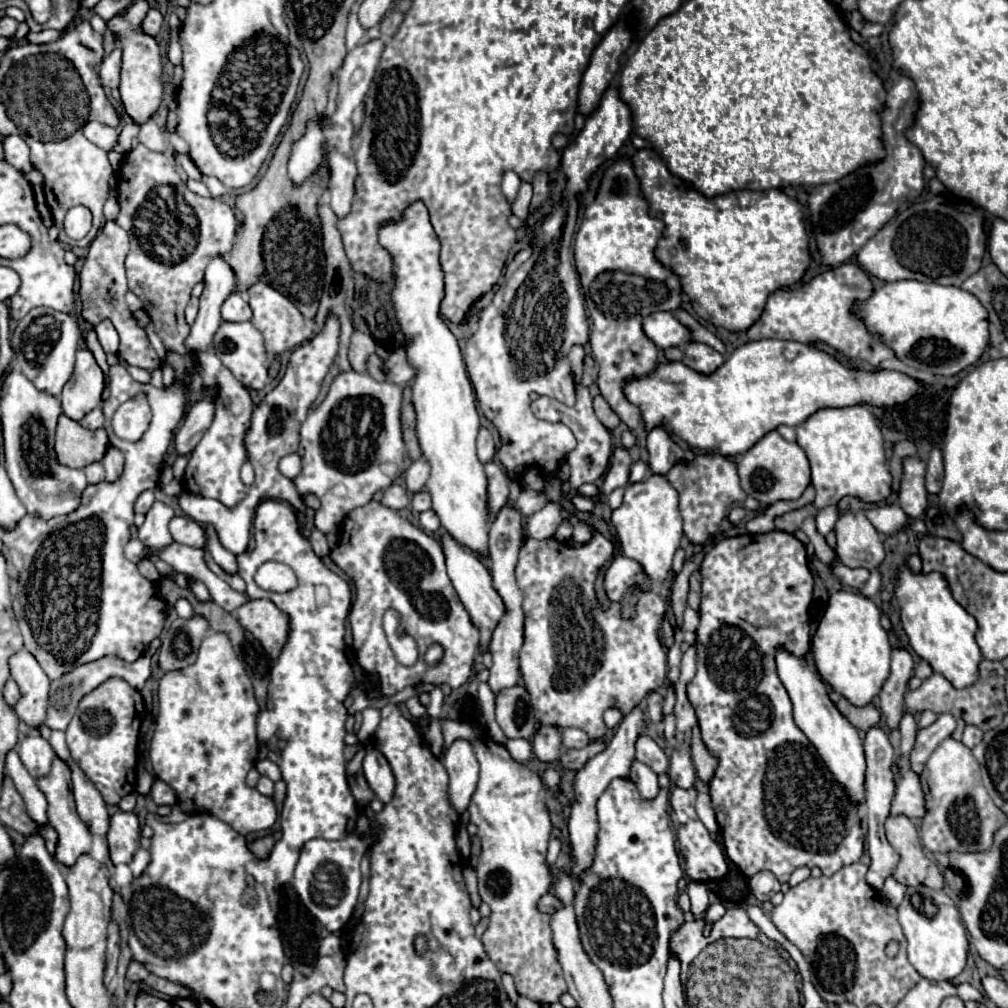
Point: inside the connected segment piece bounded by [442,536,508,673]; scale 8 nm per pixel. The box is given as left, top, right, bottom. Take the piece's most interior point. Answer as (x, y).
(473, 582)

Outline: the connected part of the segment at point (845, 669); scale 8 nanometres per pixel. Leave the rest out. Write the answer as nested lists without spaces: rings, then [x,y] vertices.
[[[836,592],[812,638],[812,656],[826,684],[842,694],[850,704],[864,708],[880,694],[890,674],[890,636],[880,626],[878,606],[860,592]]]

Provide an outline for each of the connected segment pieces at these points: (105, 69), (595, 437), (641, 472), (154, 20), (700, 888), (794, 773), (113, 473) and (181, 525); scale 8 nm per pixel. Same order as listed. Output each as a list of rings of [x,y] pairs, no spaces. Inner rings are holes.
[[[114,48],[100,64],[100,78],[102,84],[108,88],[118,88],[120,84],[120,48]]]
[[[578,384],[576,386],[576,404],[570,408],[566,404],[562,404],[556,398],[550,396],[540,396],[538,404],[542,404],[542,420],[566,420],[566,424],[574,430],[574,436],[578,440],[576,450],[572,450],[568,454],[568,466],[570,466],[570,488],[576,492],[576,488],[584,482],[596,482],[600,476],[604,476],[610,456],[612,456],[612,440],[610,440],[610,432],[602,426],[602,422],[596,418],[594,410],[592,410],[592,396],[588,392],[586,386]],[[554,412],[560,412],[560,416],[554,416]]]
[[[634,462],[632,464],[632,470],[630,470],[630,480],[628,480],[628,484],[636,484],[636,482],[642,482],[642,480],[646,480],[650,476],[650,470],[648,470],[648,464],[644,464],[644,462]]]
[[[152,8],[152,10],[148,12],[148,16],[146,16],[146,20],[142,22],[142,30],[144,30],[146,34],[150,34],[150,36],[156,36],[156,34],[160,32],[160,28],[162,28],[162,22],[164,22],[162,12],[160,12],[158,8]]]
[[[690,882],[686,888],[690,902],[692,902],[692,914],[694,918],[704,918],[706,908],[708,908],[708,888],[702,882]]]
[[[774,530],[770,534],[758,534],[758,536],[738,536],[738,538],[726,538],[718,542],[702,560],[700,564],[700,574],[702,574],[702,602],[700,602],[700,626],[696,630],[696,652],[698,652],[698,670],[696,676],[688,684],[688,700],[696,710],[698,724],[702,730],[702,740],[708,748],[708,752],[718,760],[718,768],[714,772],[714,778],[710,780],[708,787],[712,796],[712,806],[722,830],[724,846],[728,858],[740,866],[740,870],[746,876],[756,874],[758,870],[770,870],[776,874],[780,882],[788,882],[790,874],[800,868],[800,866],[818,866],[824,876],[836,874],[840,868],[846,864],[854,864],[862,856],[862,844],[864,844],[864,834],[858,824],[858,808],[848,802],[848,796],[844,794],[842,786],[832,778],[832,774],[826,770],[824,762],[820,760],[816,748],[812,742],[802,734],[802,730],[794,724],[792,718],[792,702],[790,696],[784,688],[784,684],[778,678],[776,672],[776,650],[786,648],[794,656],[804,658],[810,650],[810,626],[808,626],[808,606],[812,602],[812,588],[814,588],[814,578],[808,568],[808,556],[806,548],[800,540],[796,540],[788,532]]]
[[[114,446],[108,448],[108,454],[102,460],[104,470],[106,470],[106,480],[108,482],[116,482],[124,470],[124,456],[120,454],[120,450],[116,450]]]
[[[174,516],[170,520],[170,534],[178,544],[186,544],[186,546],[206,546],[206,534],[204,528],[188,518],[188,516]]]

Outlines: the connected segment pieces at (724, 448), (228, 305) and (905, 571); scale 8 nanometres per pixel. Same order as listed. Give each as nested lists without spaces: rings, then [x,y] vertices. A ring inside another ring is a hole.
[[[756,340],[756,342],[748,342],[748,344],[736,348],[736,350],[730,354],[730,358],[728,358],[716,372],[712,372],[712,374],[700,374],[700,372],[696,372],[696,370],[684,366],[682,362],[662,362],[662,364],[658,364],[650,374],[646,374],[646,376],[636,376],[636,378],[626,378],[624,384],[622,384],[622,392],[624,392],[624,396],[628,398],[628,402],[632,402],[634,406],[638,406],[638,410],[640,410],[640,414],[642,414],[642,420],[644,420],[644,424],[646,424],[646,432],[654,430],[656,426],[662,426],[662,428],[666,428],[668,432],[672,432],[676,438],[682,438],[682,442],[684,442],[686,446],[690,446],[692,450],[702,452],[702,454],[708,454],[708,452],[710,452],[710,454],[716,454],[716,452],[720,452],[720,454],[726,456],[726,458],[728,458],[728,456],[736,456],[736,454],[744,454],[744,452],[750,450],[766,432],[776,430],[780,424],[798,426],[800,422],[804,422],[810,414],[814,414],[814,412],[820,410],[820,408],[830,408],[830,406],[832,406],[832,408],[842,408],[842,406],[854,406],[854,404],[864,404],[864,402],[874,404],[874,406],[894,406],[894,404],[902,404],[902,402],[910,400],[918,390],[920,390],[920,384],[918,384],[914,378],[910,378],[910,376],[906,376],[906,374],[902,374],[902,372],[878,370],[878,372],[870,374],[870,372],[862,372],[862,370],[848,370],[848,368],[844,368],[840,362],[836,362],[832,356],[828,356],[826,352],[820,352],[820,350],[814,348],[814,346],[806,346],[806,344],[800,344],[800,342],[794,342],[794,340]]]
[[[232,292],[222,304],[222,318],[228,322],[246,322],[252,318],[252,310],[242,292]]]
[[[906,564],[896,572],[894,596],[900,604],[902,628],[916,654],[930,662],[934,672],[940,672],[956,688],[970,686],[976,680],[976,670],[982,652],[974,640],[976,620],[954,600],[946,578],[940,572],[912,572]]]

